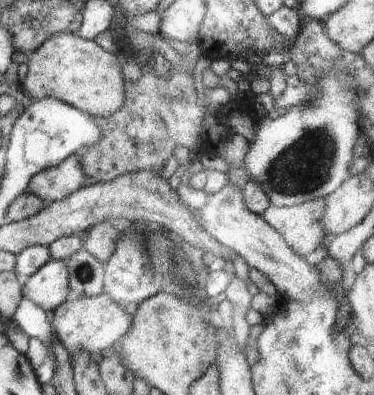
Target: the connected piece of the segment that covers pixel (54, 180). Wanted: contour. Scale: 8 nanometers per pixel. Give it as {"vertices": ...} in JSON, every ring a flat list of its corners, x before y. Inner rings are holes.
{"vertices":[[70,155,59,165,36,173,28,185,28,191,48,203,65,199,71,193,85,187,87,179,89,177,83,173,81,159,77,155]]}

